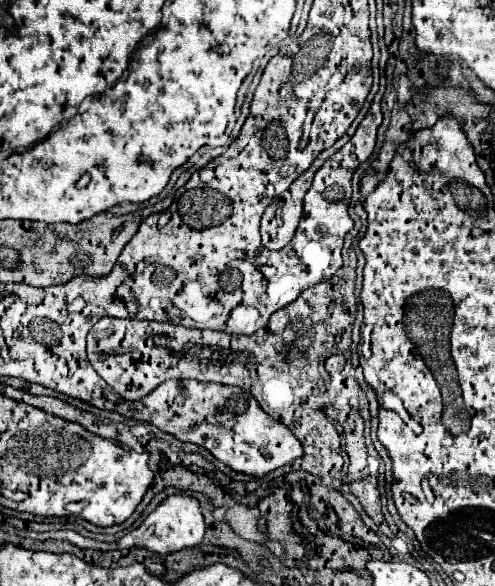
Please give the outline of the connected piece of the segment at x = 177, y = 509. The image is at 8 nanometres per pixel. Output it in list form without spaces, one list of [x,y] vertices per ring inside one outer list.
[[[172,494],[166,500],[162,500],[158,504],[158,508],[146,516],[146,520],[132,532],[128,532],[126,536],[122,536],[116,542],[98,542],[98,540],[90,540],[80,536],[78,532],[68,532],[68,530],[60,530],[60,534],[56,532],[30,532],[30,530],[16,530],[16,534],[20,536],[28,536],[34,540],[48,540],[48,538],[62,538],[68,540],[80,548],[94,548],[94,550],[120,550],[120,548],[132,548],[132,546],[140,546],[140,548],[148,548],[150,552],[158,552],[158,554],[168,554],[174,550],[182,550],[182,548],[192,548],[198,546],[202,542],[204,536],[204,516],[200,510],[200,502],[194,496],[184,496],[184,494]]]

